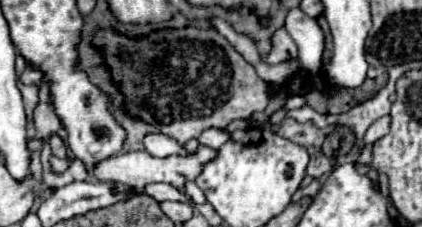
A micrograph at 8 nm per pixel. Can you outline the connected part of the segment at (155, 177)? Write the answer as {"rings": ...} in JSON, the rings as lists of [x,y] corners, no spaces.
{"rings":[[[200,145],[194,153],[188,155],[170,155],[170,157],[152,157],[146,151],[132,151],[132,153],[120,153],[114,155],[106,161],[100,161],[94,169],[90,169],[100,181],[116,181],[116,183],[124,183],[124,185],[132,185],[132,187],[144,187],[148,183],[168,183],[172,187],[176,187],[178,191],[184,191],[186,181],[194,181],[198,177],[198,173],[202,171],[202,167],[216,159],[218,151],[210,149],[206,145]]]}

